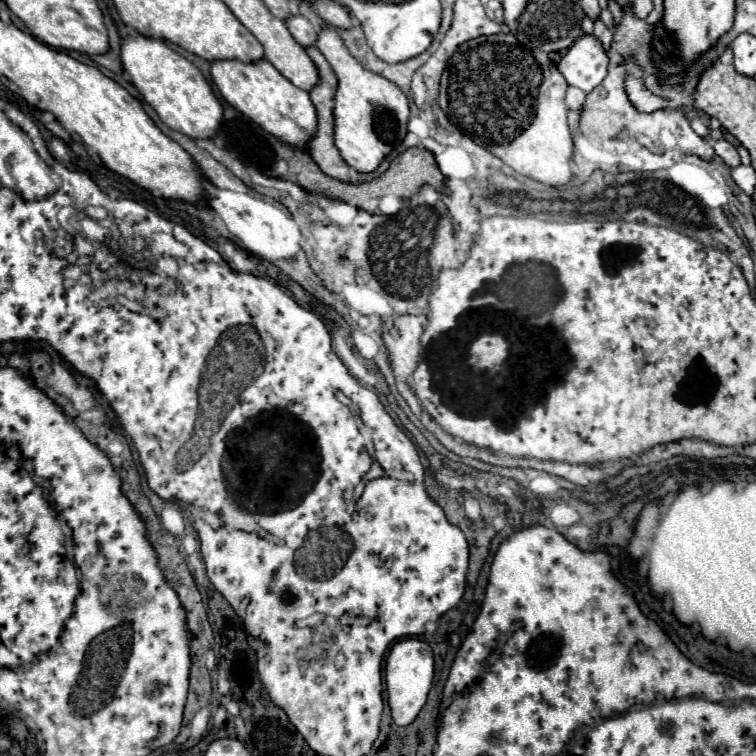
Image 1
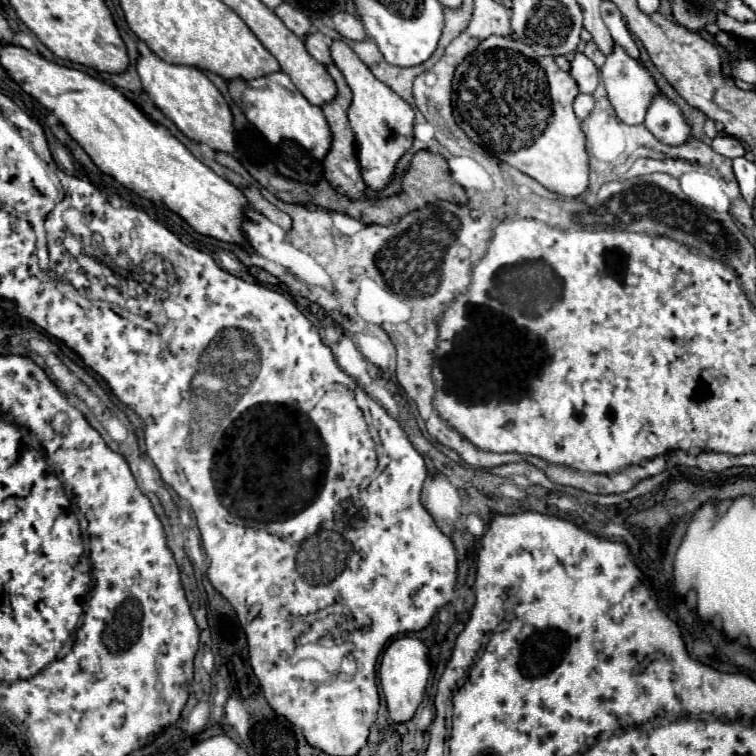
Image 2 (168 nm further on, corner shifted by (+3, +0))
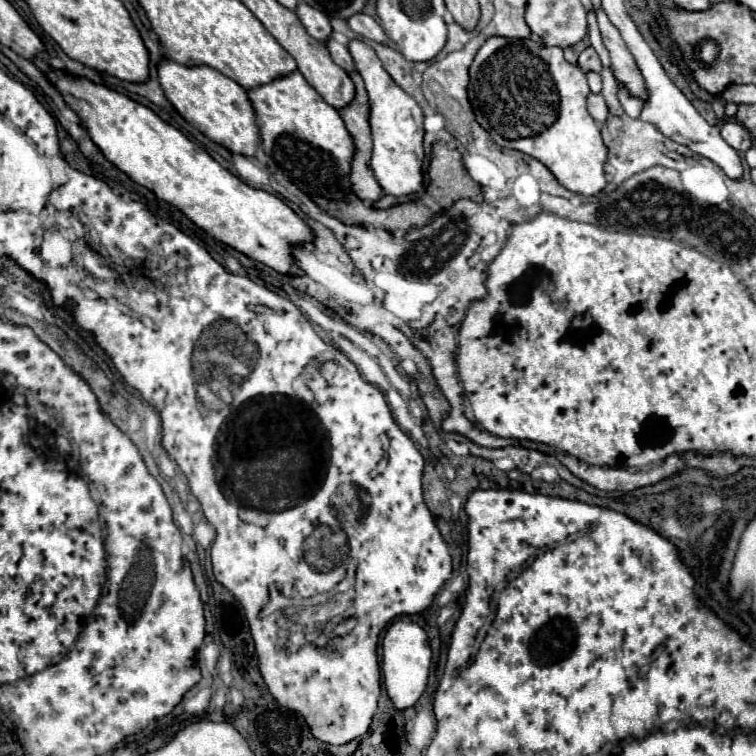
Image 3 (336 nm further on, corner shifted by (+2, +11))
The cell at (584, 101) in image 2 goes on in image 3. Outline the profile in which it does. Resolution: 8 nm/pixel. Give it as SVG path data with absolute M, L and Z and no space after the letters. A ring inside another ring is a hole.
M590 93L590 95L588 95L588 111L590 111L590 115L602 125L602 121L606 121L606 113L608 113L604 97Z

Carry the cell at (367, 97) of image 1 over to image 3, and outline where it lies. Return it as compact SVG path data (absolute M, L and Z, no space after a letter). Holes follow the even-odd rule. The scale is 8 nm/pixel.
M354 39L350 41L348 49L354 57L358 73L362 75L366 83L366 91L370 97L370 127L372 127L372 141L374 141L372 171L386 195L404 197L404 195L418 193L424 185L424 177L422 177L424 115L422 115L422 109L406 91L402 91L394 83L394 79L386 73L378 55L368 43Z

